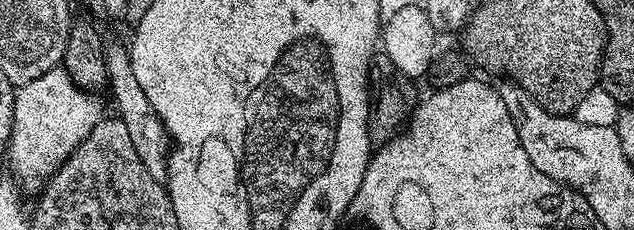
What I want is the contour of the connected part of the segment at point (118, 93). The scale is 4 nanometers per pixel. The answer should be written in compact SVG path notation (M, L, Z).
M125 45L106 46L106 72L108 86L114 89L114 106L117 118L128 128L132 145L136 147L136 153L140 155L140 161L144 169L151 174L152 180L165 183L168 178L168 135L160 116L156 116L156 108L144 96L144 88L136 81L136 72L132 72L130 63L130 51Z

